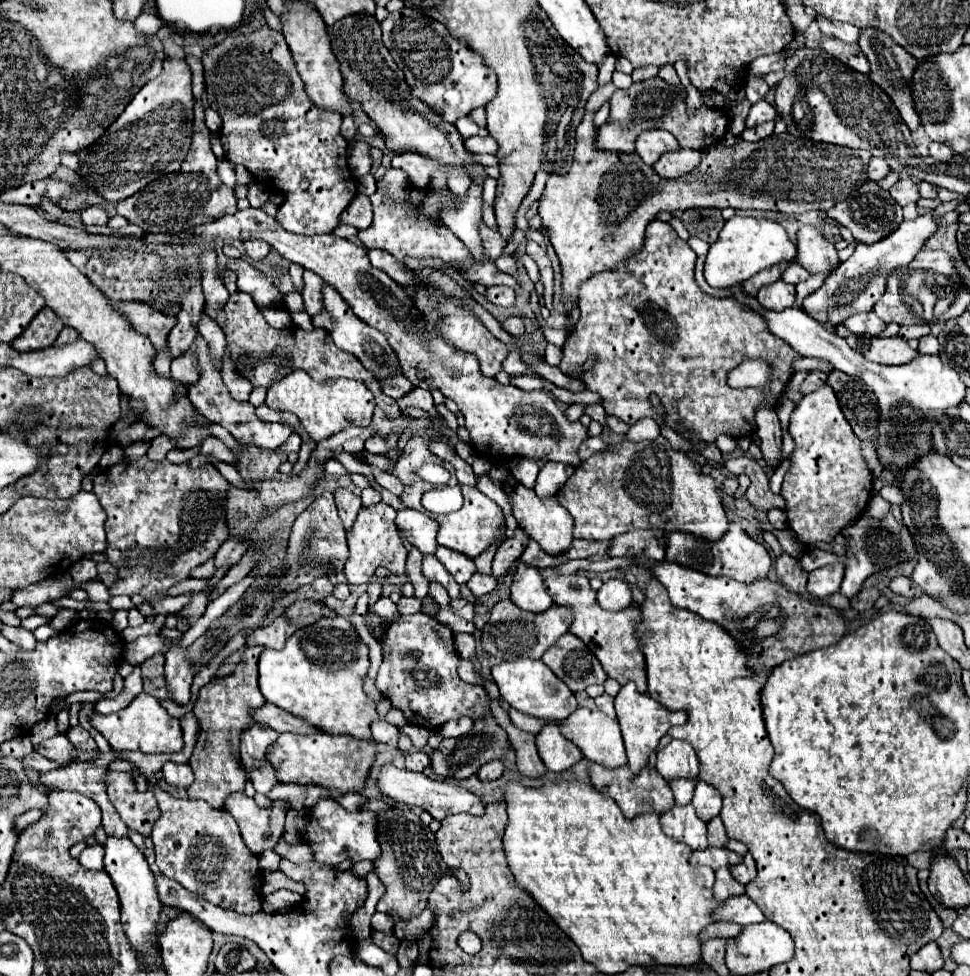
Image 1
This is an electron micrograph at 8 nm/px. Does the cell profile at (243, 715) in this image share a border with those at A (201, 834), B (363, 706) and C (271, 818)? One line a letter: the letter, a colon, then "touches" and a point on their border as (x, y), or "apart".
A: touches (206, 802)
B: touches (258, 677)
C: touches (229, 795)

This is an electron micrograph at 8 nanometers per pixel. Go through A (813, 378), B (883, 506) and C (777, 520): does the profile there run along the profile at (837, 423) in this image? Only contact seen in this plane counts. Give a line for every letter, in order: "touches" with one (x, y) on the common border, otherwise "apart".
A: touches (815, 389)
B: touches (869, 501)
C: touches (786, 518)

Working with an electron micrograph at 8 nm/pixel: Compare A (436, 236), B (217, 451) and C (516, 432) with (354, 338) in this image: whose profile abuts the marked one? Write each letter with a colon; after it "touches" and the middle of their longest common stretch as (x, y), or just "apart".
A: apart
B: apart
C: touches (368, 324)

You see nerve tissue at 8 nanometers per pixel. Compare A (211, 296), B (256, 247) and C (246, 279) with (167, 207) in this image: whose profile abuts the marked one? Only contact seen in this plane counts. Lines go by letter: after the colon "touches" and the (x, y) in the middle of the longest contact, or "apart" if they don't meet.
A: apart
B: apart
C: apart

